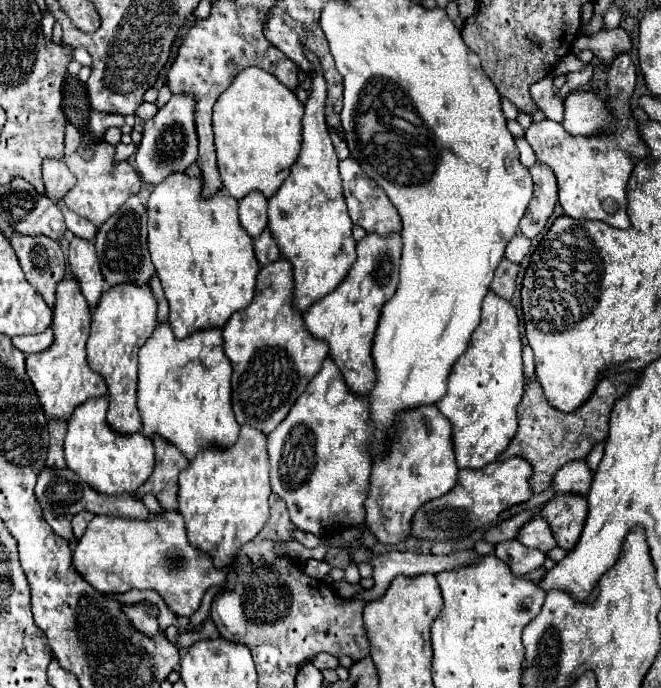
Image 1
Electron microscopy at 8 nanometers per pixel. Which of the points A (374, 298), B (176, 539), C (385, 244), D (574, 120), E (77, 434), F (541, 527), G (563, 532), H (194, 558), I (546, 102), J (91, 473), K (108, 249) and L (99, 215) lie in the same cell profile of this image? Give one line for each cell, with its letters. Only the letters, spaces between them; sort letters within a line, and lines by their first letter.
A C
B H
D
E J
F
G
I
K
L

